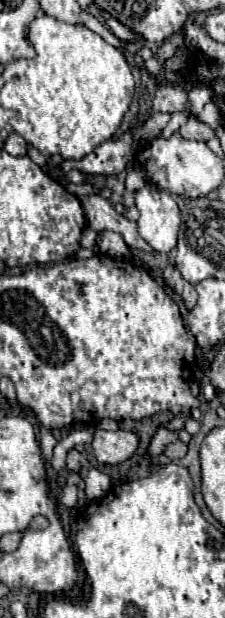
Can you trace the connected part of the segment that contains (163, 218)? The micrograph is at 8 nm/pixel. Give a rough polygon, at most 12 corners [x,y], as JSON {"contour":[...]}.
{"contour":[[136,192],[140,236],[162,254],[176,246],[180,210],[168,192]]}

